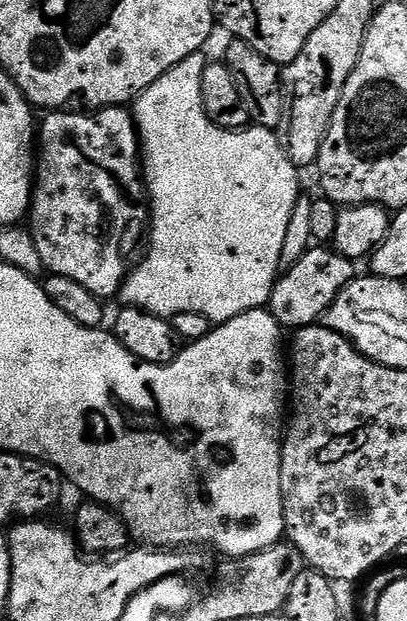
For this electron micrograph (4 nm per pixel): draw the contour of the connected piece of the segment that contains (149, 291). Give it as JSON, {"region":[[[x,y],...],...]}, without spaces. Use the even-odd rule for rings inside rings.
{"region":[[[205,52],[188,55],[188,59],[184,59],[176,67],[172,67],[164,75],[160,75],[160,79],[156,79],[156,83],[152,83],[152,87],[145,89],[138,96],[138,100],[133,102],[132,116],[134,124],[138,126],[140,164],[144,170],[146,191],[150,198],[150,227],[148,244],[145,246],[140,260],[131,268],[122,285],[120,301],[123,306],[131,309],[143,309],[157,317],[173,319],[176,315],[184,315],[184,311],[192,311],[196,315],[204,315],[212,323],[221,323],[236,319],[253,309],[266,309],[269,306],[274,282],[280,276],[284,234],[288,232],[288,219],[292,219],[294,205],[300,200],[300,193],[298,193],[300,169],[288,159],[288,155],[284,155],[278,142],[277,132],[257,127],[247,127],[237,131],[221,129],[220,126],[212,123],[212,119],[208,119],[200,95],[200,79],[204,75],[204,67],[208,64],[206,56]]]}

